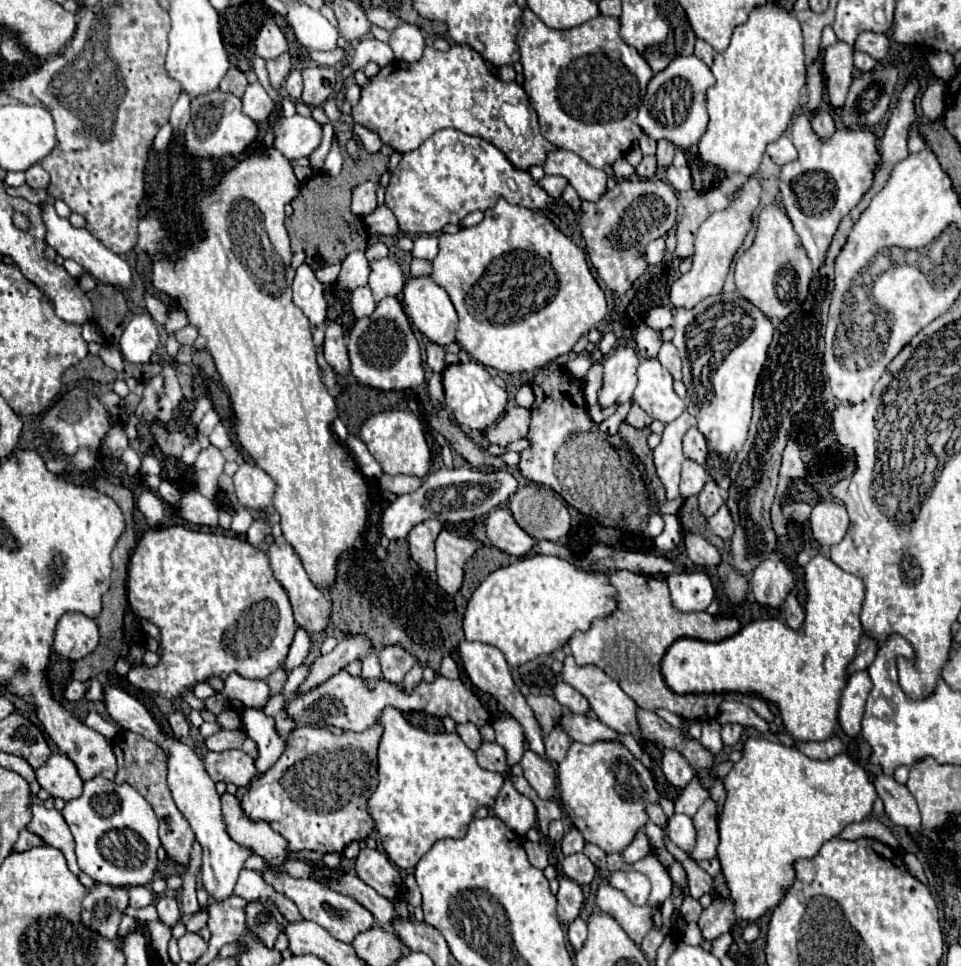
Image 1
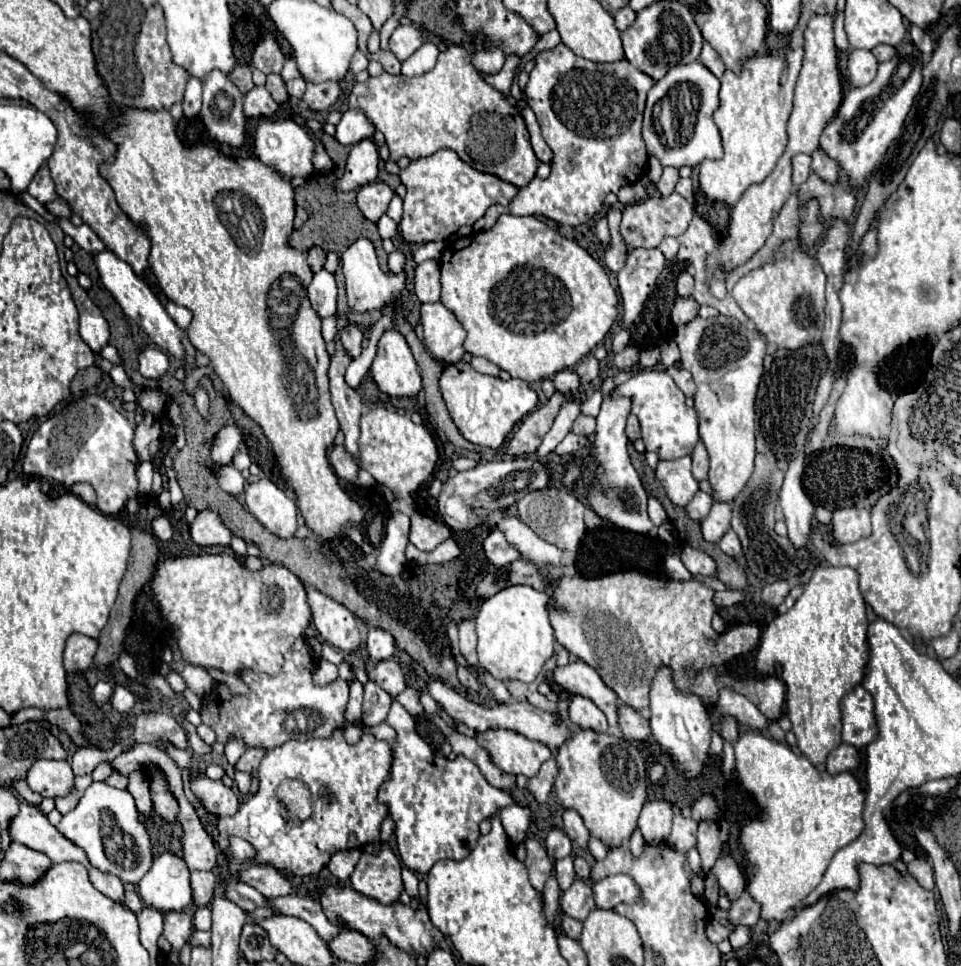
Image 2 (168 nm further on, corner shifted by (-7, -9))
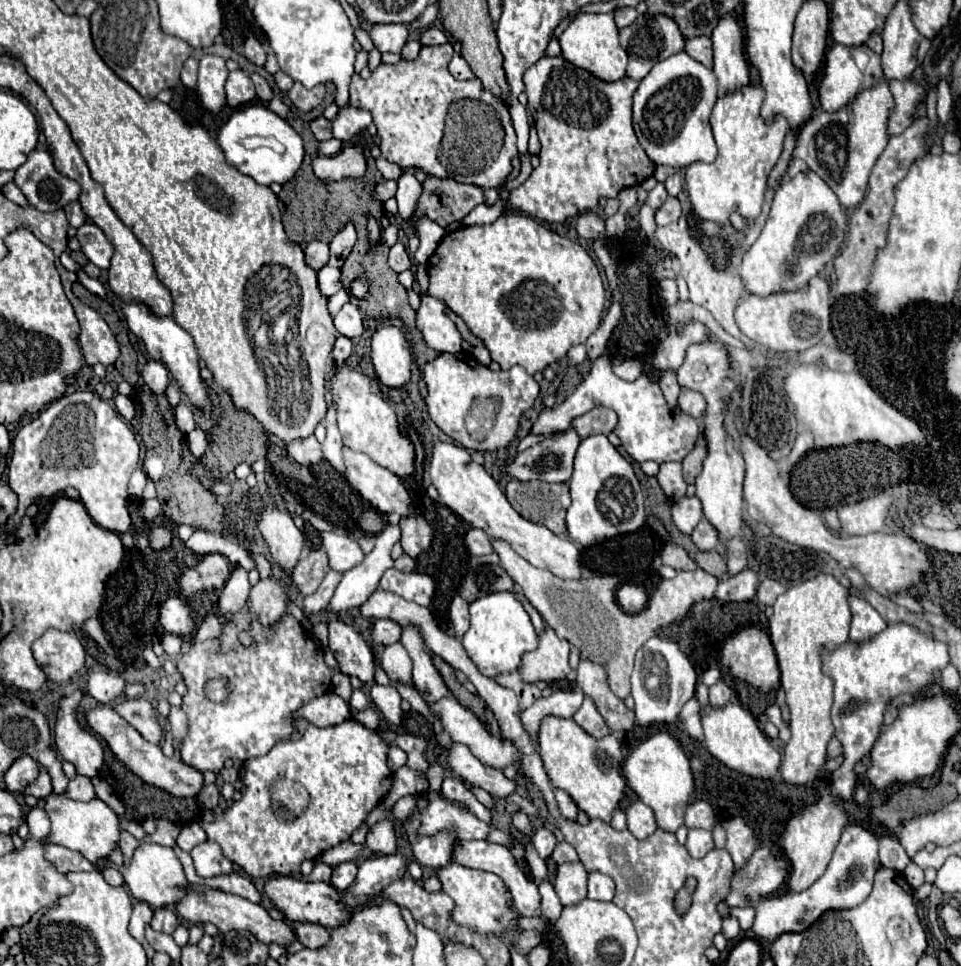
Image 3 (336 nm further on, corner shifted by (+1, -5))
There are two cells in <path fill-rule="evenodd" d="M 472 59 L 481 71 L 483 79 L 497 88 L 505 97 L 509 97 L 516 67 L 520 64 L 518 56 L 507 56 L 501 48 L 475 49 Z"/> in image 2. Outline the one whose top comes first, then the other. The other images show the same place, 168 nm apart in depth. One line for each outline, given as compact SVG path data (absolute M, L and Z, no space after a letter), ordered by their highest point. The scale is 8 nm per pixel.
M493 47L489 50L473 50L472 59L475 66L477 66L481 73L493 75L503 68L506 57L501 48Z
M507 56L503 65L498 73L487 75L482 73L483 79L497 88L505 97L509 97L512 81L514 80L514 73L516 67L520 64L518 56Z

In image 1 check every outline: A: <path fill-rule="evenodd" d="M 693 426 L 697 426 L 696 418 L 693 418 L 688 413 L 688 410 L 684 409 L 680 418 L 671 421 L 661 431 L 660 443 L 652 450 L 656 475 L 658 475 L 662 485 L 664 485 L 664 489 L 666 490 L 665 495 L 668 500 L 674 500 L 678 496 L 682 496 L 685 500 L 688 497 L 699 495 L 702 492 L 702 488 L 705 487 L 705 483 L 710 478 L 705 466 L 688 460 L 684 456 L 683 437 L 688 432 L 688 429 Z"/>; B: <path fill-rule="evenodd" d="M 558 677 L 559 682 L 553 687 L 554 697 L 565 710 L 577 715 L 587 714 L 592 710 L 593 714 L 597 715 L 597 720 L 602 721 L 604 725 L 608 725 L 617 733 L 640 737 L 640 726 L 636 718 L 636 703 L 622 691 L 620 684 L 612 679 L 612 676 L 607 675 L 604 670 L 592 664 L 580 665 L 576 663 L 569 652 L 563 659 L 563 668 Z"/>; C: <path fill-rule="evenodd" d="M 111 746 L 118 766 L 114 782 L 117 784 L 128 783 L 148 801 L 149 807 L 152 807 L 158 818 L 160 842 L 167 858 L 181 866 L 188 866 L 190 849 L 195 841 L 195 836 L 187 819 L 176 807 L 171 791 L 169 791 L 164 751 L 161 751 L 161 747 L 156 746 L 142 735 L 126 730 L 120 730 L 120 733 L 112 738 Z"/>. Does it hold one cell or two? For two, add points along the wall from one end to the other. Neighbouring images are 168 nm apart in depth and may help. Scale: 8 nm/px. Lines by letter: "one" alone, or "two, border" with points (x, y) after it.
A: two, border (685, 458), (682, 462), (678, 482), (680, 495)
B: two, border (559, 679), (573, 686), (587, 700), (591, 709)
C: one

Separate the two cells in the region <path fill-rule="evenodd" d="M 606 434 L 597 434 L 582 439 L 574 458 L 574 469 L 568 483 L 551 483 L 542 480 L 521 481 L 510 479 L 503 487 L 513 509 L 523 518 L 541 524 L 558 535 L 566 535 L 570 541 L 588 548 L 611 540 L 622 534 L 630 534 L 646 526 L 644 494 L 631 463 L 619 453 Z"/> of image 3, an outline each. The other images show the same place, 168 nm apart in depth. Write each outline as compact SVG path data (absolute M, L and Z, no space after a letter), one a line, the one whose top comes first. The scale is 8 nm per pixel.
M606 434L582 439L569 479L571 505L565 516L565 535L582 548L630 534L646 526L644 494L631 463L619 453Z
M510 479L503 487L513 509L523 518L541 524L558 535L565 535L565 516L571 505L568 483Z

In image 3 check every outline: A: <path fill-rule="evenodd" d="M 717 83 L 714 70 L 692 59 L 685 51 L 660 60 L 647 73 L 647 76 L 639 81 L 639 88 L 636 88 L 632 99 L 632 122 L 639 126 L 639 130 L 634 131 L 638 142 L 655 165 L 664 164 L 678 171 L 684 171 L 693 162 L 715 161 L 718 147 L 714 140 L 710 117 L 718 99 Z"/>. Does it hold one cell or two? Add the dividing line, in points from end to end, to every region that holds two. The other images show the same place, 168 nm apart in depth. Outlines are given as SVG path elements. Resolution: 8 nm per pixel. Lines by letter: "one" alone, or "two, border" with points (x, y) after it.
A: one

